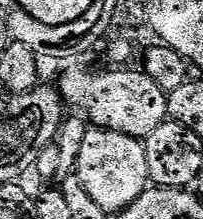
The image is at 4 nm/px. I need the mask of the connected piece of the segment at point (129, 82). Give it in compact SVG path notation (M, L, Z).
M111 68L115 70L67 70L63 79L57 82L57 89L63 95L68 107L76 106L85 115L92 127L101 130L121 132L140 140L150 138L162 122L168 121L168 91L157 84L142 69Z

